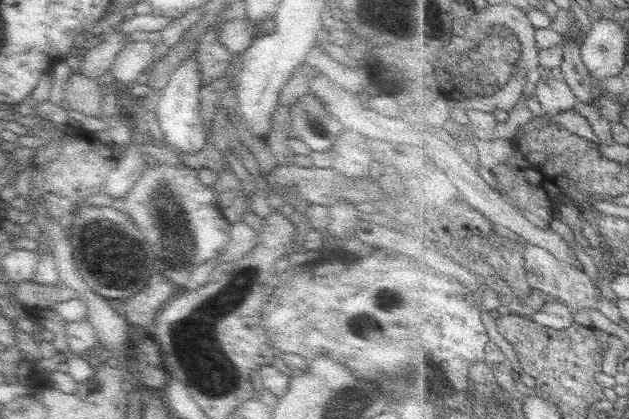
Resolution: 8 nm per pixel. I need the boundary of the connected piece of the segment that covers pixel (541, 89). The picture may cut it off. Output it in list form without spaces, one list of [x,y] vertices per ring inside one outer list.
[[[542,74],[535,95],[539,98],[545,115],[556,116],[561,112],[575,110],[580,102],[569,84],[557,80],[551,74]]]

